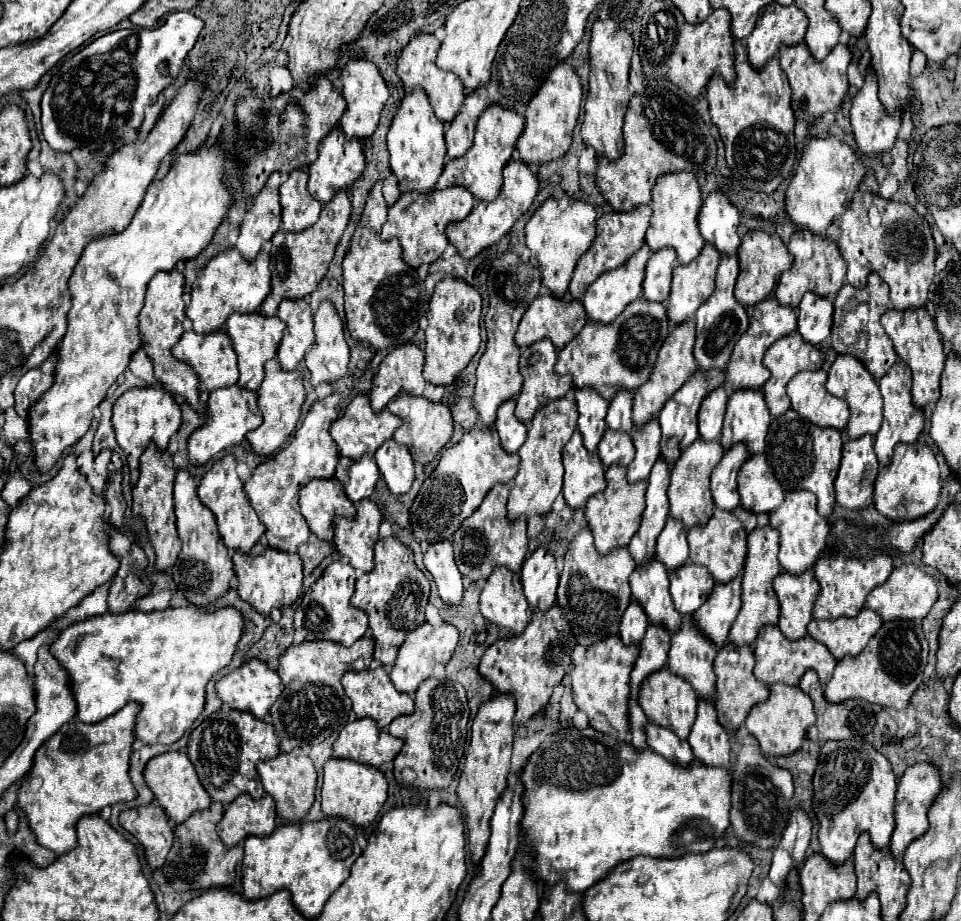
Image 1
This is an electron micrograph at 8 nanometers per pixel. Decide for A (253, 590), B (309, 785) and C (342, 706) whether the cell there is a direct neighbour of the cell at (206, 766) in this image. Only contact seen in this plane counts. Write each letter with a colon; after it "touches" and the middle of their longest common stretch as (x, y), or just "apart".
A: apart
B: touches (257, 770)
C: touches (275, 733)

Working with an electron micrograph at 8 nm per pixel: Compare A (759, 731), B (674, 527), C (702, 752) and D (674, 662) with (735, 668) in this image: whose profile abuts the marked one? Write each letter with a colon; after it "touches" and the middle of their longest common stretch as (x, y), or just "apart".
A: touches (754, 705)
B: apart
C: touches (717, 718)
D: touches (714, 674)

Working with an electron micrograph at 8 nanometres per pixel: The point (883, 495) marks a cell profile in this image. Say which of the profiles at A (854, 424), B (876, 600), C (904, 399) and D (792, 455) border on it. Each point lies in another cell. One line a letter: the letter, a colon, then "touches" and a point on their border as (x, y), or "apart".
A: apart
B: apart
C: touches (893, 451)
D: apart

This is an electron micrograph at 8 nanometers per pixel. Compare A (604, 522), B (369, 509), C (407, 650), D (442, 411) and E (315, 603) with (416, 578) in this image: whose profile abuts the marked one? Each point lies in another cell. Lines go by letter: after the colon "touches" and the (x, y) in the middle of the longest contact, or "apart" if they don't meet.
A: apart
B: touches (373, 560)
C: touches (403, 642)
D: apart
E: touches (358, 607)

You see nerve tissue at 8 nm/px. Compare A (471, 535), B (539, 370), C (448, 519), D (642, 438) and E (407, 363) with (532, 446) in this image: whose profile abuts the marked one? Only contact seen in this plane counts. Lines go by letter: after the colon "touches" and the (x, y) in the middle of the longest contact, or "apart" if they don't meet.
A: touches (506, 507)
B: touches (545, 404)
C: touches (518, 468)
D: apart
E: apart

